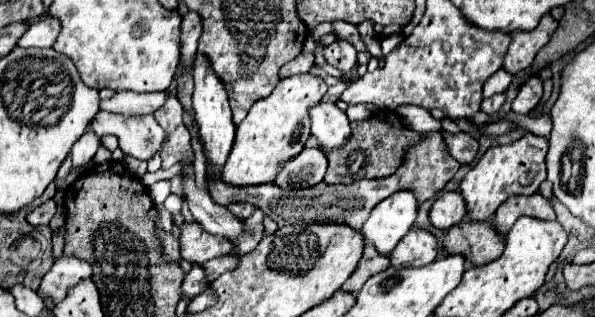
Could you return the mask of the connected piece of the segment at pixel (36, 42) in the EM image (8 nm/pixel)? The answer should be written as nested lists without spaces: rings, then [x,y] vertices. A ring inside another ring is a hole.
[[[39,18],[39,22],[33,22],[25,34],[17,40],[17,46],[21,48],[51,48],[55,38],[59,34],[59,22],[55,18]]]

